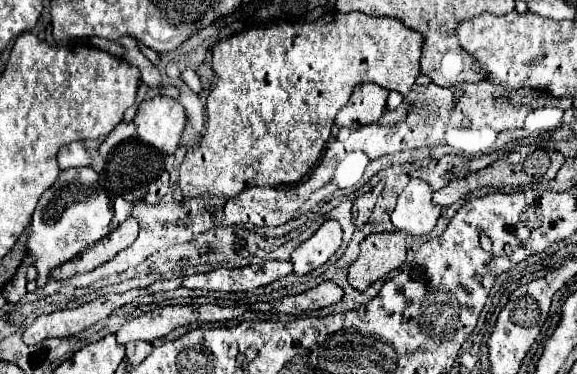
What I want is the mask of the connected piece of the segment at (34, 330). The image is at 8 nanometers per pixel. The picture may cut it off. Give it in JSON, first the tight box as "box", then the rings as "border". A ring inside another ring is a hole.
{"box":[23,278,181,344],"border":[[[175,278],[175,280],[157,280],[155,284],[147,286],[147,288],[133,288],[125,294],[105,294],[105,296],[99,296],[95,298],[93,302],[89,304],[83,304],[83,306],[77,306],[77,308],[65,308],[65,310],[57,310],[57,312],[51,312],[51,314],[41,314],[35,318],[35,322],[31,326],[25,328],[23,332],[23,342],[25,344],[37,344],[45,338],[65,338],[65,336],[73,336],[73,334],[79,334],[81,330],[85,330],[87,326],[99,322],[99,320],[105,320],[113,310],[121,308],[123,304],[127,302],[133,302],[137,296],[143,296],[143,294],[151,294],[151,292],[161,292],[161,290],[175,290],[181,286],[181,278]]]}

